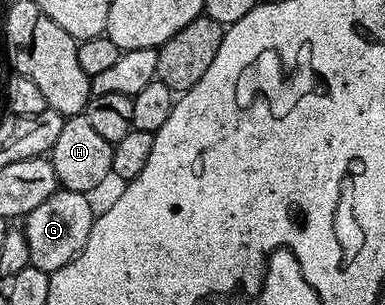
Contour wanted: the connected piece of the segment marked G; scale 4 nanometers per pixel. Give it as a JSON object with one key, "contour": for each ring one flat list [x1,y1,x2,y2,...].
{"contour":[[59,188,52,196,48,196,48,200,44,200,44,204,40,204,40,208,26,215,24,233,28,240,30,265,52,275,81,252,92,232,96,217,96,210,90,207,90,200,80,192]]}

